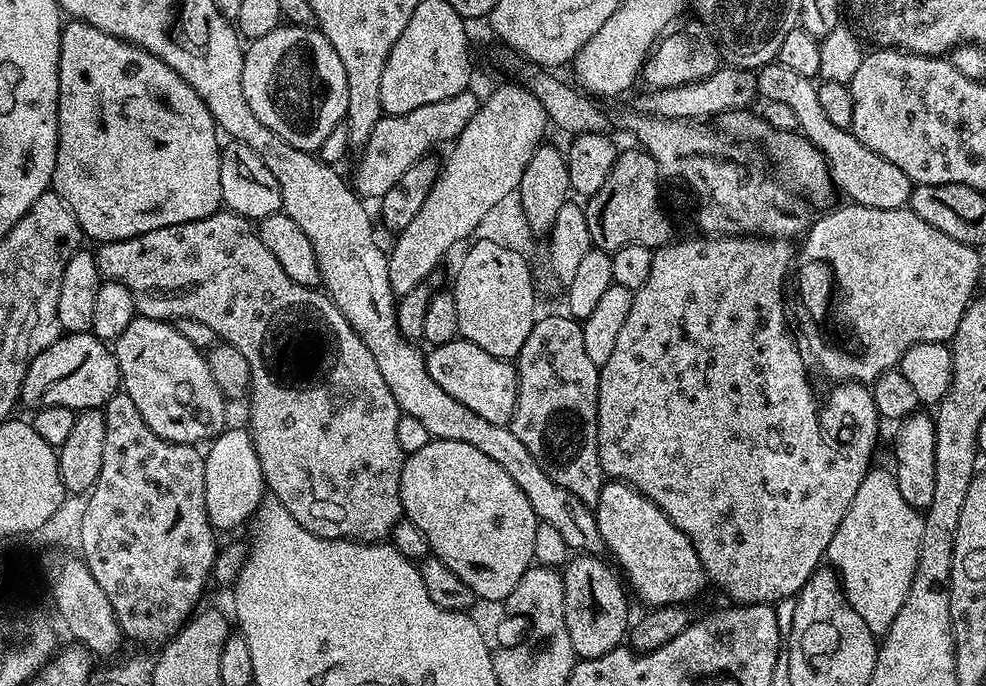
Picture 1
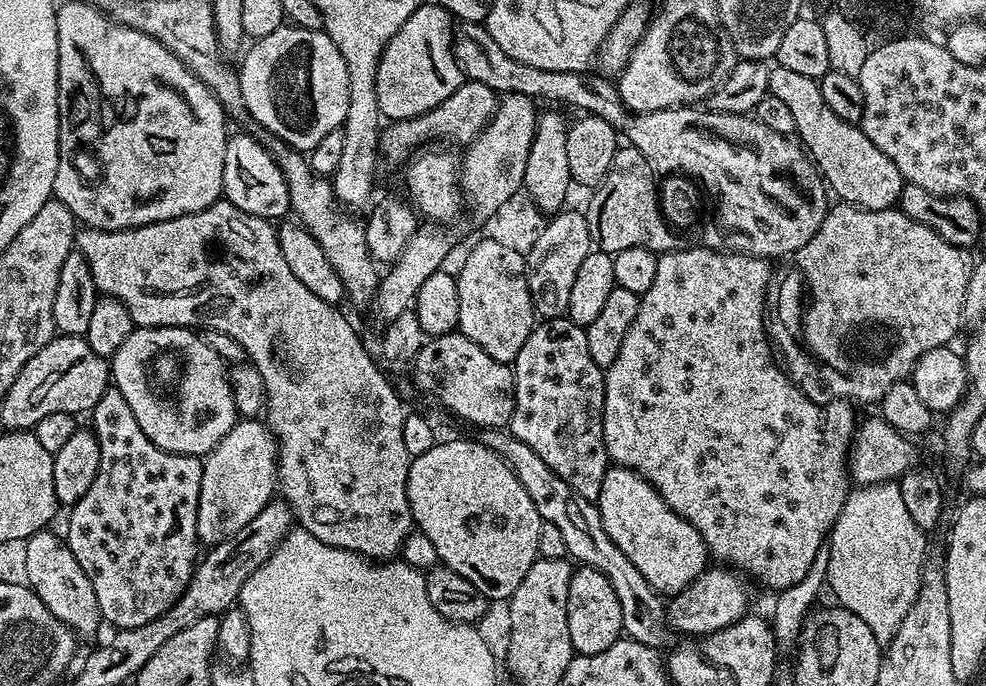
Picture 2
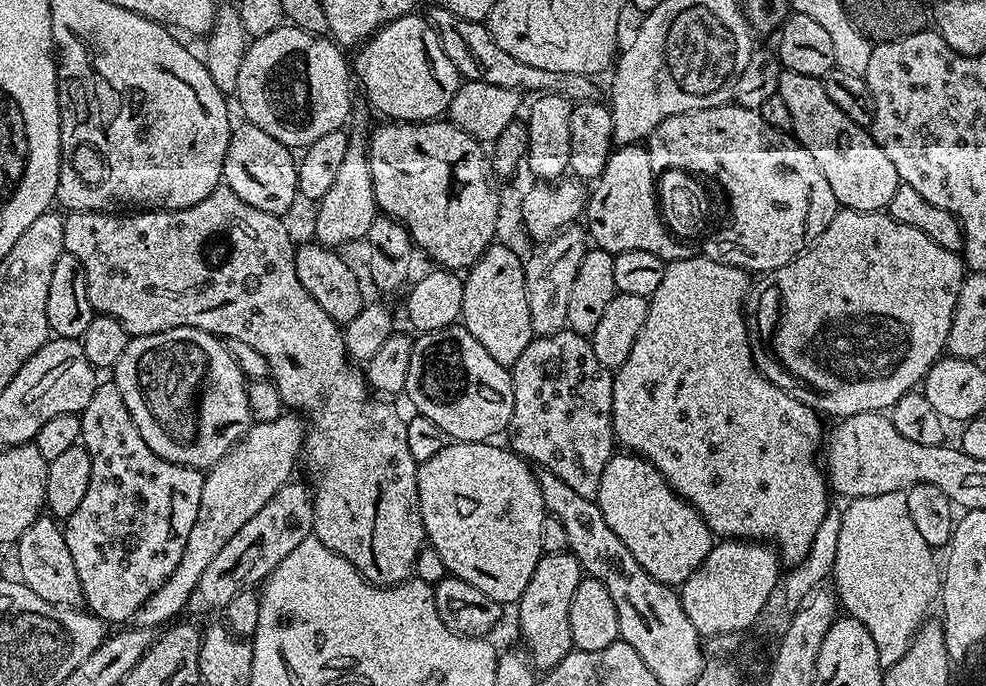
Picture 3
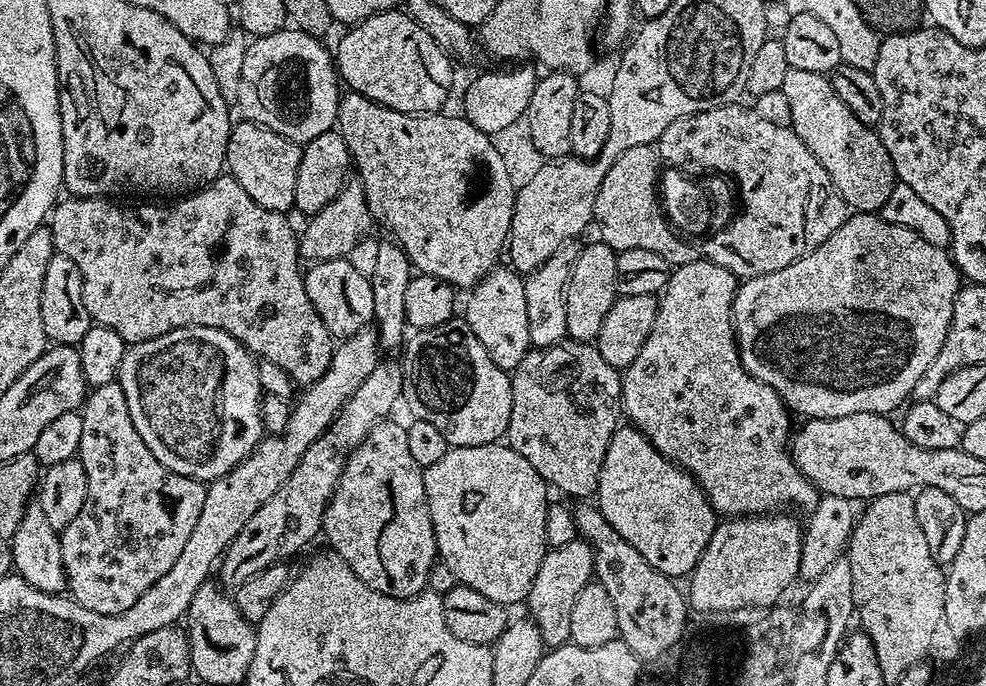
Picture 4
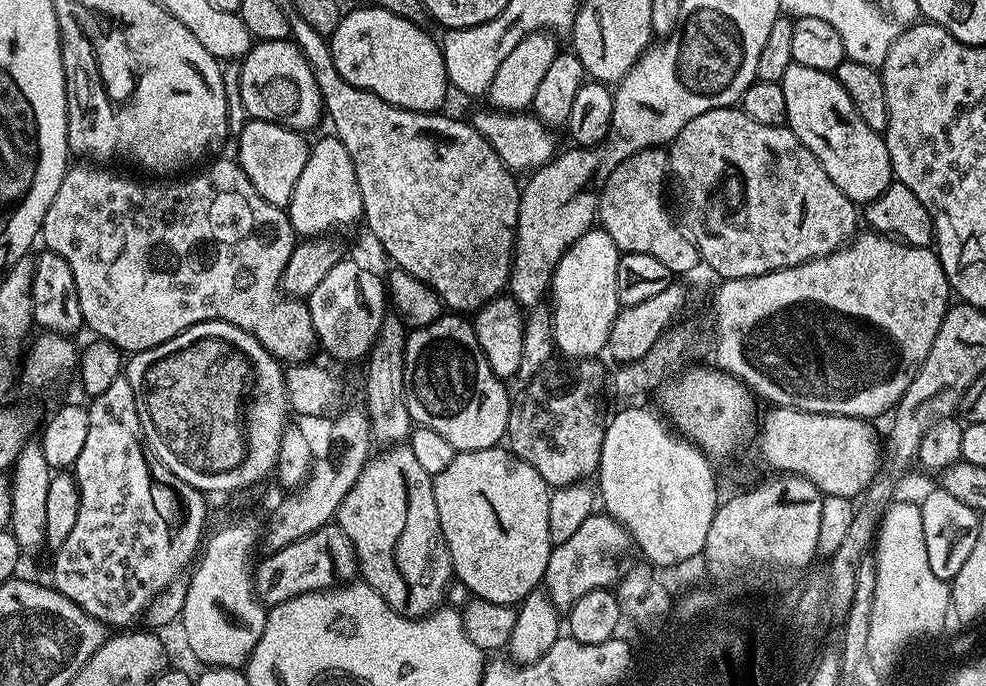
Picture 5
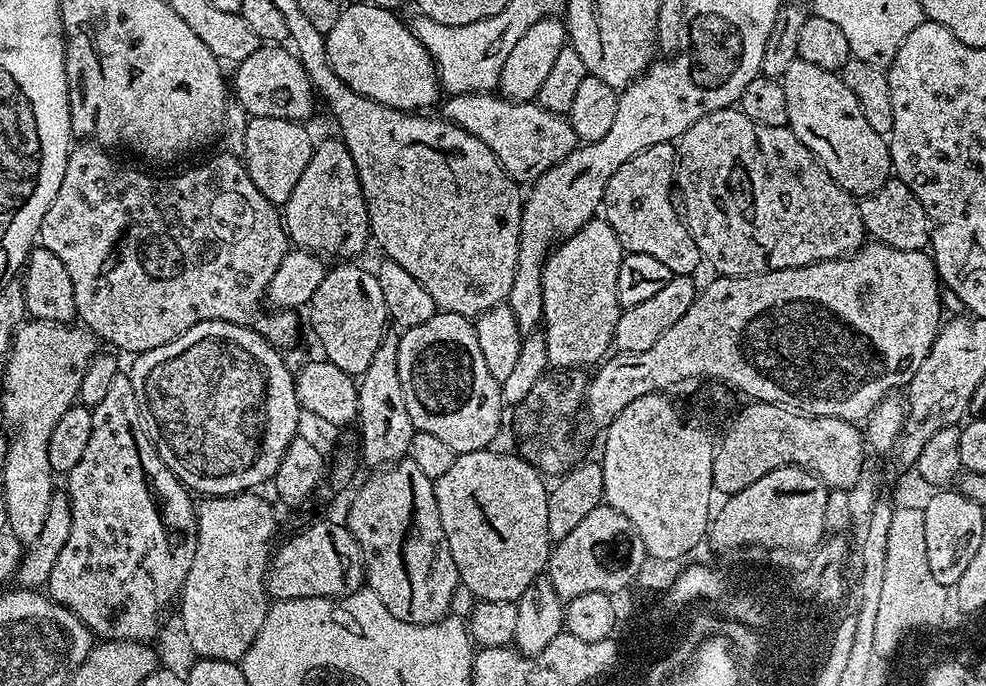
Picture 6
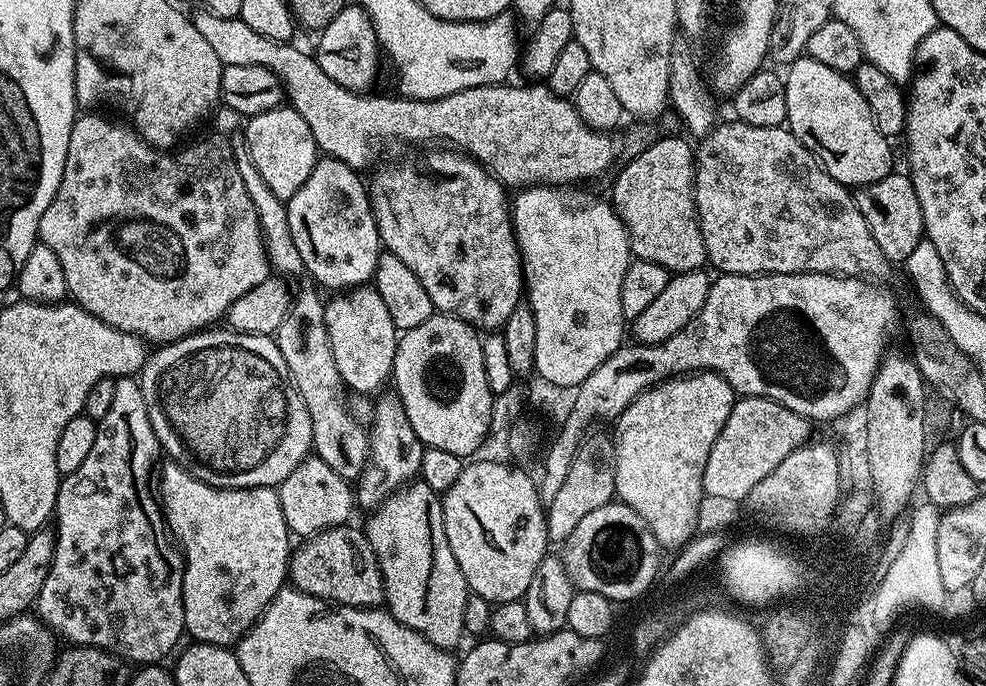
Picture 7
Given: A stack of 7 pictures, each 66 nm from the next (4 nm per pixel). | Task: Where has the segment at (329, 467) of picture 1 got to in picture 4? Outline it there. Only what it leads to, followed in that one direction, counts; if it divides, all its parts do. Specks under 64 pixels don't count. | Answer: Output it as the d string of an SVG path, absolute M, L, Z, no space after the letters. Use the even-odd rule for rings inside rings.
M221 174L215 180L197 188L187 194L181 195L173 204L136 204L131 208L128 204L115 204L115 199L103 196L68 196L61 199L50 213L50 227L52 241L56 251L64 252L74 258L78 270L82 270L82 298L86 301L86 310L90 314L93 324L101 324L117 332L125 345L141 344L147 340L158 338L162 334L170 334L179 328L193 328L206 326L217 328L230 334L249 352L255 354L260 360L269 360L285 372L293 385L311 386L318 378L322 378L324 371L330 366L334 351L334 337L328 333L318 310L310 302L306 294L304 277L302 275L302 257L298 243L297 229L288 225L289 217L283 212L266 210L238 186L238 182L231 174ZM385 418L352 451L351 455L348 456L348 461L344 463L344 472L340 476L340 484L336 488L336 493L333 494L328 503L328 509L324 515L324 527L322 529L323 539L328 539L328 544L332 547L329 549L335 555L342 557L350 566L350 570L354 570L354 574L358 574L358 578L362 578L362 582L366 582L366 586L378 590L384 596L393 596L399 600L409 600L411 596L416 596L420 592L425 591L428 588L430 570L438 562L434 526L430 518L430 510L426 502L426 490L424 489L424 469L420 468L418 462L414 462L413 456L410 455L410 445L406 438L407 433L408 429L403 423L401 425L395 424L392 418Z

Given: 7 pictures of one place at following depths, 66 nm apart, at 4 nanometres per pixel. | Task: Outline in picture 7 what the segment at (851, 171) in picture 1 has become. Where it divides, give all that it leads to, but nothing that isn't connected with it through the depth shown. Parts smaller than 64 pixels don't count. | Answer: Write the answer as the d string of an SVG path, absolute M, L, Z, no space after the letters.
M807 54L787 65L786 127L815 154L816 159L838 183L863 186L886 178L893 171L889 137L878 130L866 106L866 98L858 94L855 83L845 73L830 70L822 62L814 62Z

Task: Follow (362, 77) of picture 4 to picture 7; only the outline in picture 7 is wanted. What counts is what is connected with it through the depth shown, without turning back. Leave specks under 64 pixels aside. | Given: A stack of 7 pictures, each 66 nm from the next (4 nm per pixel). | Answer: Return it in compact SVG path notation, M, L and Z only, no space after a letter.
M345 6L342 14L330 22L324 31L319 33L320 45L314 49L316 60L320 69L338 86L349 88L351 92L363 93L376 80L376 67L380 64L381 41L378 39L378 31L373 23L373 18L364 11L363 7Z

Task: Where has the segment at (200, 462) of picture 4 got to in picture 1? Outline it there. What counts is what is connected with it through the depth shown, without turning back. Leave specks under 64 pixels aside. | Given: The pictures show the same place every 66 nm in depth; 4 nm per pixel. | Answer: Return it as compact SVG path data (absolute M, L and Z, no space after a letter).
M137 315L114 341L114 353L123 387L130 390L138 414L158 438L172 444L199 445L200 440L207 441L224 431L226 399L214 380L208 357L186 342L171 323Z

